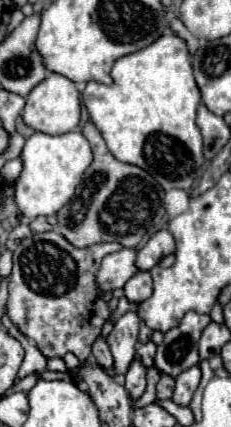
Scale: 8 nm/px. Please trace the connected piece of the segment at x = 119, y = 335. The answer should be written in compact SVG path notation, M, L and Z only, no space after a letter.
M127 312L123 314L111 334L107 336L107 344L111 348L113 354L113 368L115 368L115 376L123 376L129 368L129 364L133 362L135 356L135 344L137 344L137 334L139 334L139 316L137 312Z

